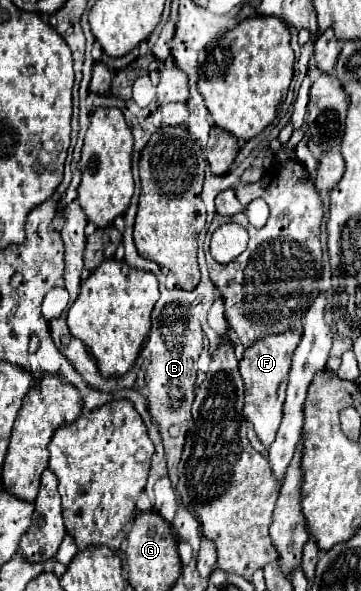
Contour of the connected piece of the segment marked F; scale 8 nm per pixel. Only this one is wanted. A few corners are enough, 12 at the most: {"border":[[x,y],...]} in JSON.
{"border":[[302,329],[262,337],[240,373],[244,413],[270,447]]}

